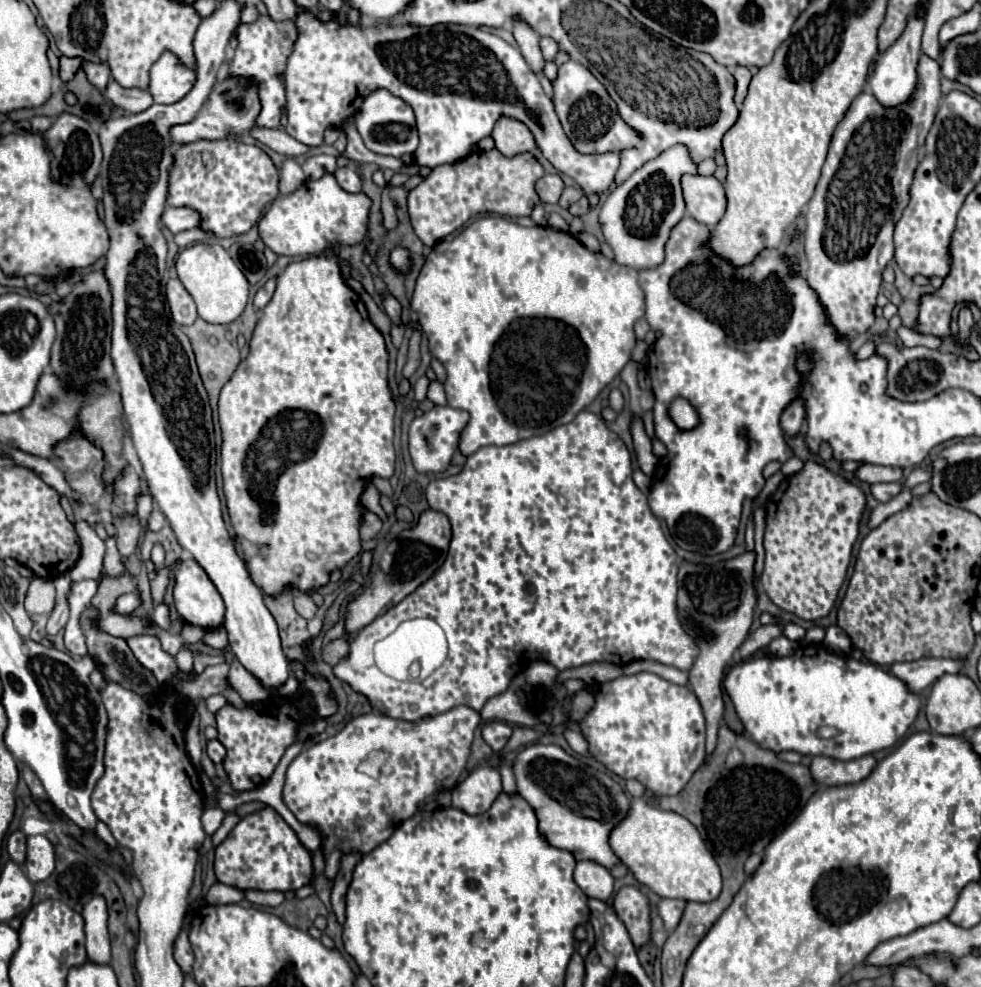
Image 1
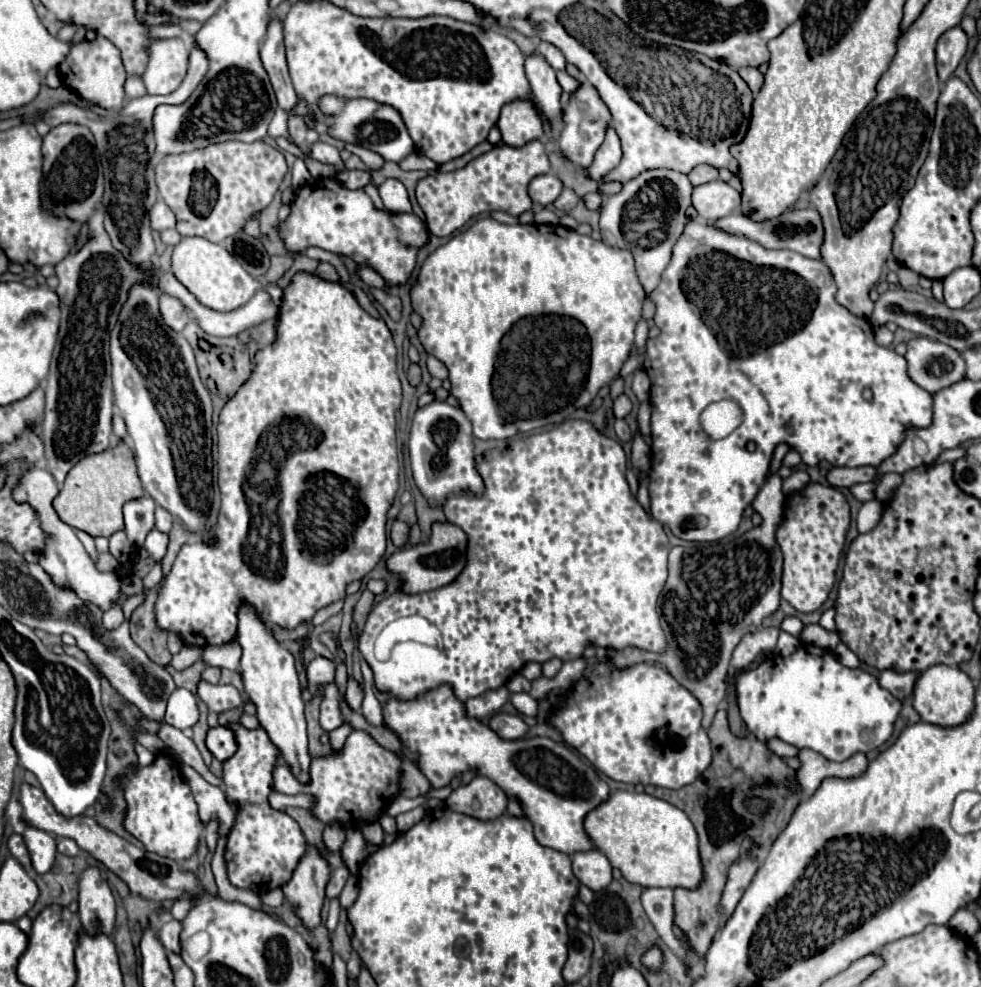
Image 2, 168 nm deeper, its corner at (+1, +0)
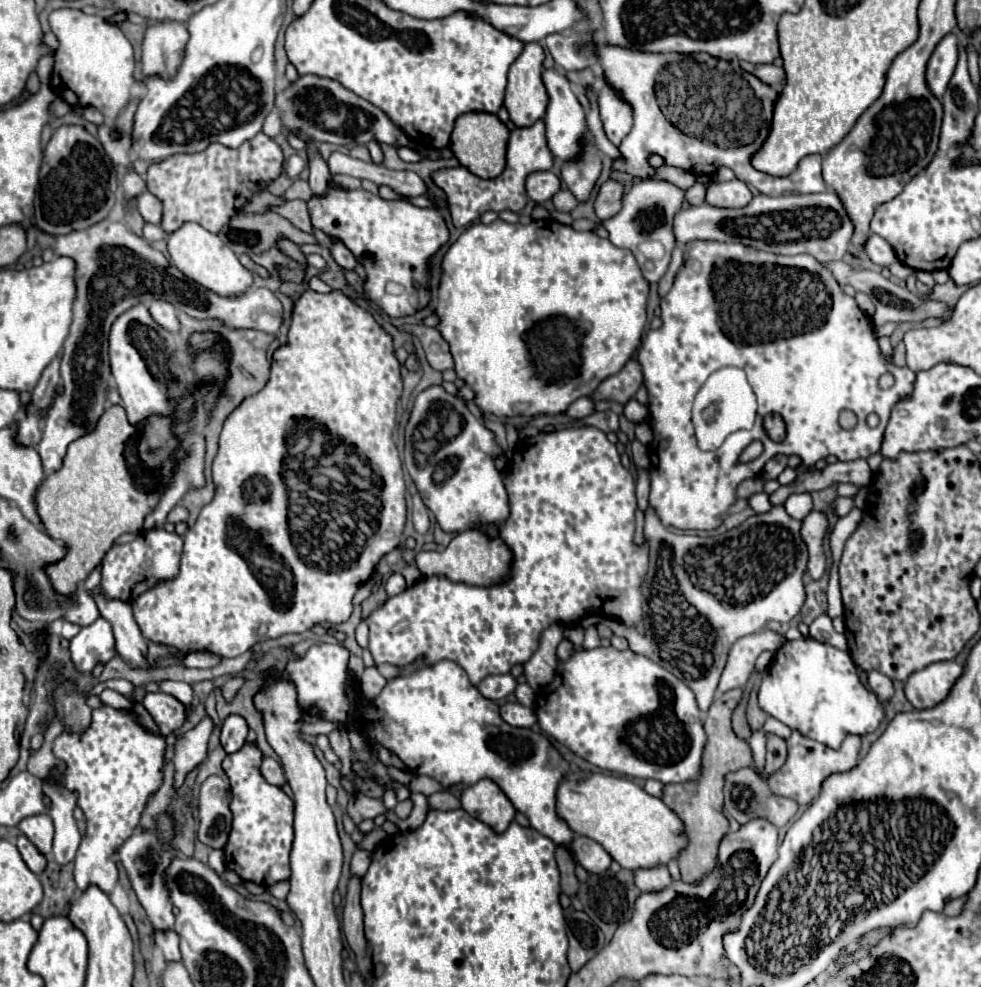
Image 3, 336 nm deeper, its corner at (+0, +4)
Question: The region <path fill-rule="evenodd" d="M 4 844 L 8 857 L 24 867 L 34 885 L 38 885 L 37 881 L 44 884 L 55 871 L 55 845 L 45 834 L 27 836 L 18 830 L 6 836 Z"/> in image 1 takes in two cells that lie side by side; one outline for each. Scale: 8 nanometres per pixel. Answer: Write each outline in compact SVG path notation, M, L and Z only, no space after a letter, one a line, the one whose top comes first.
M14 831L9 836L6 836L5 846L7 849L8 857L19 863L24 867L27 855L27 835L22 831Z
M45 834L27 836L24 870L34 885L38 885L37 881L44 884L45 879L55 871L55 845Z

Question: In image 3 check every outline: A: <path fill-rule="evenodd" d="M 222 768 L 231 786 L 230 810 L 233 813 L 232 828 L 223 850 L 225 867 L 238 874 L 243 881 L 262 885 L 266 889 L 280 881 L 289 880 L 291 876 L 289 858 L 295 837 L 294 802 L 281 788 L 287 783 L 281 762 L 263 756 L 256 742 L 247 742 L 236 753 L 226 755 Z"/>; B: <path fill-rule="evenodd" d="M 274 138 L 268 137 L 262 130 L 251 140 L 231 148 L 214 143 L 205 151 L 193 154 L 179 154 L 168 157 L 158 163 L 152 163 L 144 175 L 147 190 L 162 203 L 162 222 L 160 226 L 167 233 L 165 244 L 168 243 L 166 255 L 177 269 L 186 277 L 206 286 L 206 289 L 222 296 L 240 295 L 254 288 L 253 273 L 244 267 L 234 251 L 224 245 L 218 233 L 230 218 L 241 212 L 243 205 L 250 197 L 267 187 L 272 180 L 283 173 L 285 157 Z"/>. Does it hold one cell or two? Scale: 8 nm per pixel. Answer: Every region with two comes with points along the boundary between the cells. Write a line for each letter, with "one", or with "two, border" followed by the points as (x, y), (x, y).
A: two, border (263, 756), (258, 768), (259, 772), (269, 782), (276, 784), (280, 788)
B: two, border (217, 234), (198, 222), (187, 221), (180, 224), (167, 235)

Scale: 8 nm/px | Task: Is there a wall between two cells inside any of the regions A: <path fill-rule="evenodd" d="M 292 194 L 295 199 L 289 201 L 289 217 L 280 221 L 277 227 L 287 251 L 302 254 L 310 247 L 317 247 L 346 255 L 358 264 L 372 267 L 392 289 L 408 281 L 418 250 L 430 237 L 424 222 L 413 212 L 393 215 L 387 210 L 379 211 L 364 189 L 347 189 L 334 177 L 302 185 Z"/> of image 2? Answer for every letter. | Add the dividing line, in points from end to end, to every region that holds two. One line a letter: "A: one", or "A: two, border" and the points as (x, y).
A: one

